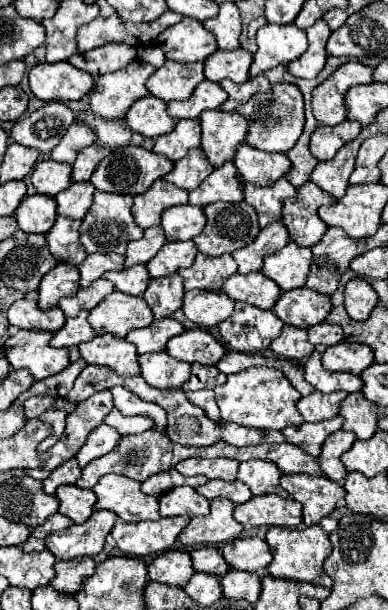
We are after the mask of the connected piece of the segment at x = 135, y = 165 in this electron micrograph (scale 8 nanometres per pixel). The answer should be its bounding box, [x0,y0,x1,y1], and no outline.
[91,146,173,196]

